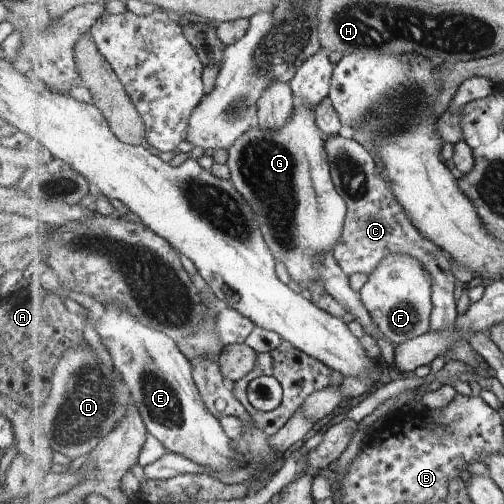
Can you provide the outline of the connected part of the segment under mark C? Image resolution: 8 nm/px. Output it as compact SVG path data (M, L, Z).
M340 135L326 137L326 151L331 165L332 176L338 191L346 199L348 215L346 226L343 227L342 239L333 250L334 257L347 276L357 272L373 274L389 255L405 255L419 259L432 276L432 310L431 331L445 331L446 334L455 330L455 318L459 314L455 300L455 286L459 280L452 271L451 258L439 245L427 238L415 226L407 214L406 208L398 201L390 184L387 184L383 171L377 173L373 154L350 138Z

